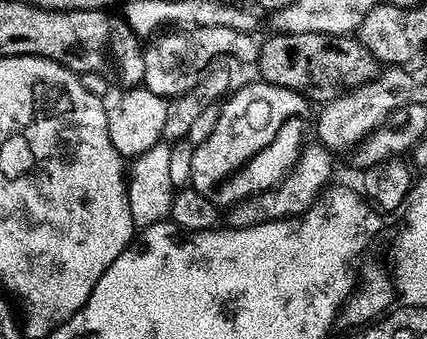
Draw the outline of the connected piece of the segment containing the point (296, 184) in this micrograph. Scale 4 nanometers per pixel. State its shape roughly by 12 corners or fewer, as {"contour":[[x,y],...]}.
{"contour":[[312,143],[265,193],[231,206],[229,229],[299,219],[329,188],[333,154]]}

